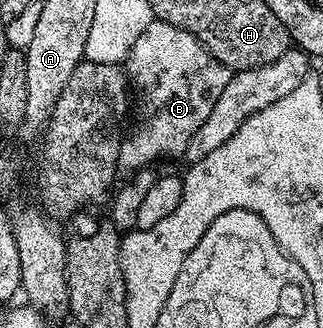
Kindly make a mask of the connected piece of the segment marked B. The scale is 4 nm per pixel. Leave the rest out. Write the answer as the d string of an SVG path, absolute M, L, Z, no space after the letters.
M157 20L140 32L124 69L132 91L132 121L120 144L118 164L123 171L142 170L161 158L181 159L188 140L208 120L212 108L216 108L216 100L220 100L220 92L224 92L232 77L231 71L213 58L194 35Z

